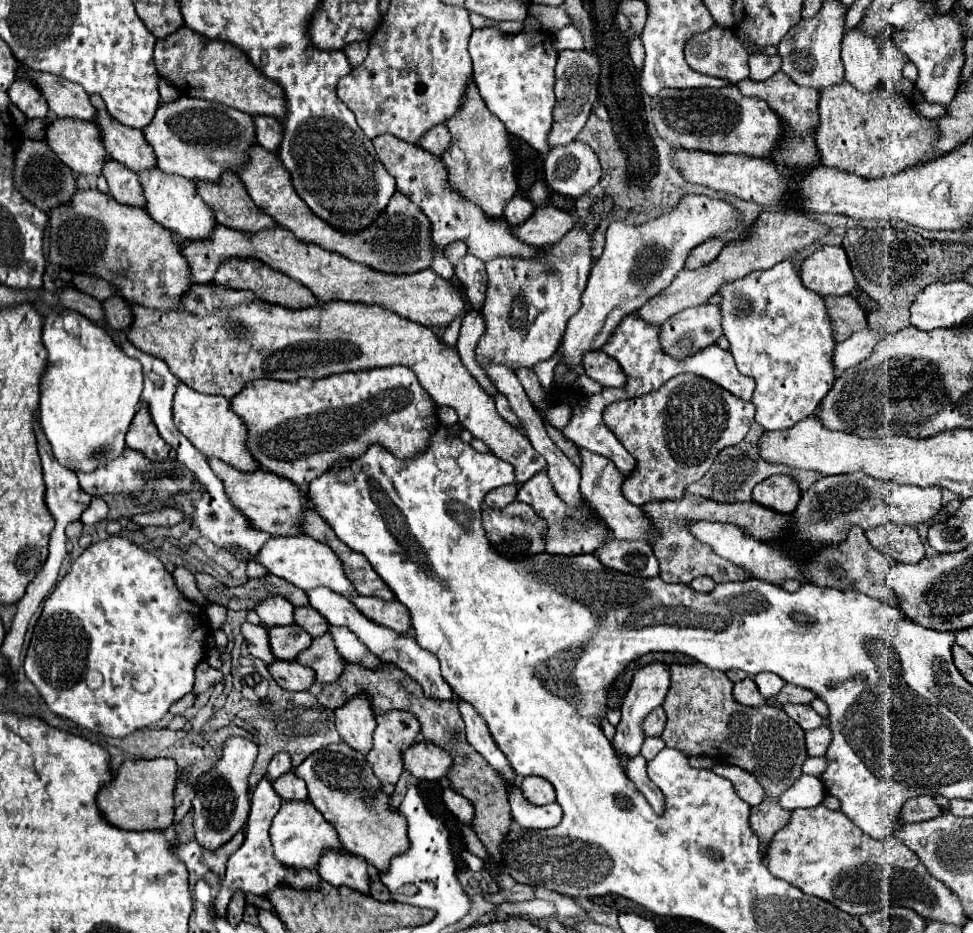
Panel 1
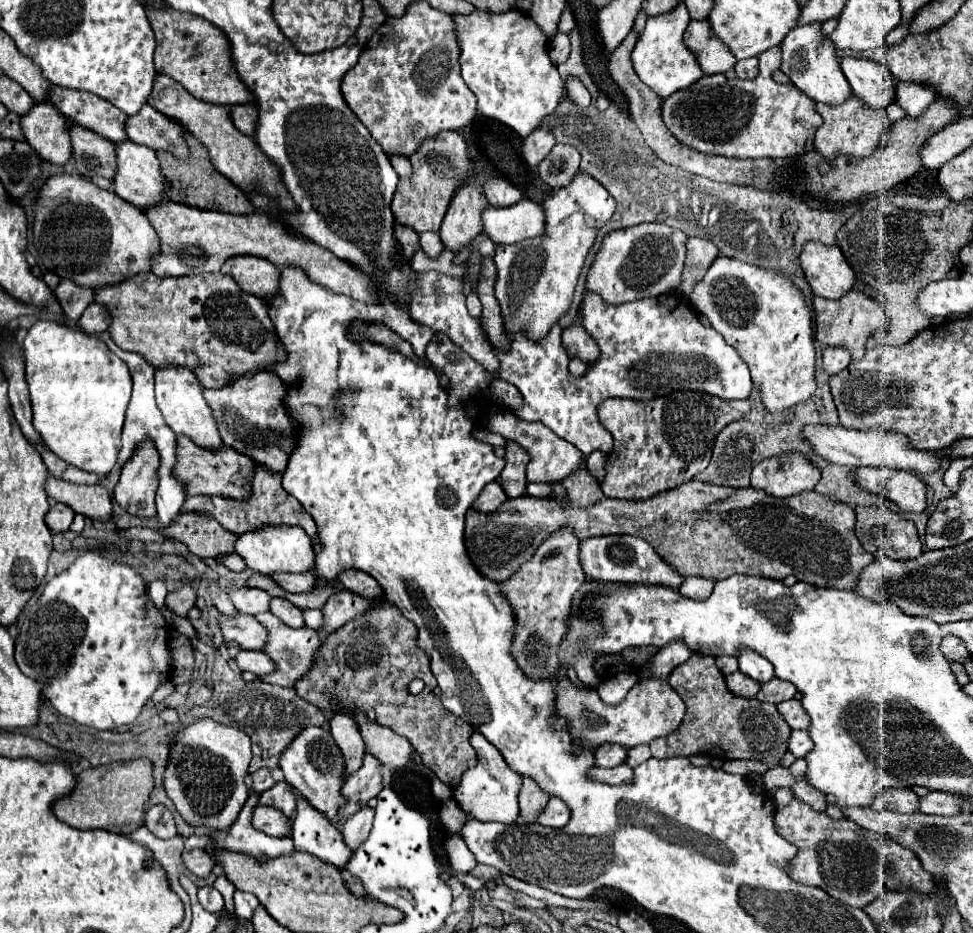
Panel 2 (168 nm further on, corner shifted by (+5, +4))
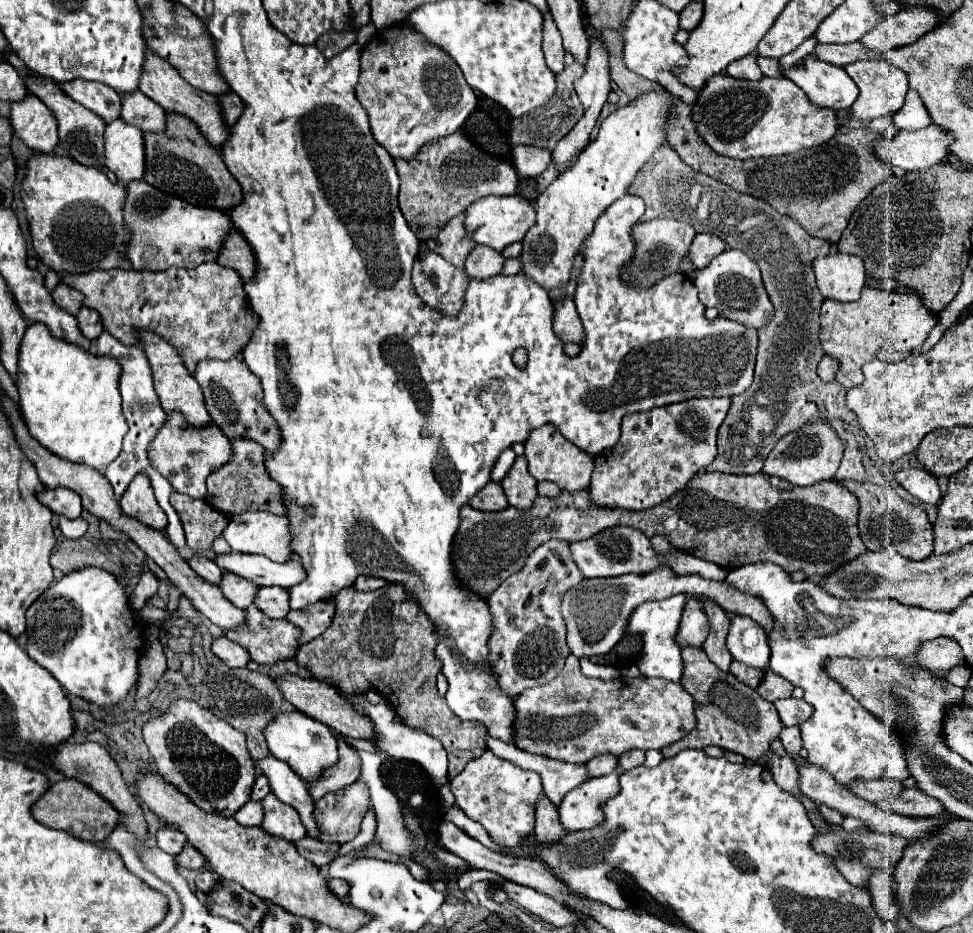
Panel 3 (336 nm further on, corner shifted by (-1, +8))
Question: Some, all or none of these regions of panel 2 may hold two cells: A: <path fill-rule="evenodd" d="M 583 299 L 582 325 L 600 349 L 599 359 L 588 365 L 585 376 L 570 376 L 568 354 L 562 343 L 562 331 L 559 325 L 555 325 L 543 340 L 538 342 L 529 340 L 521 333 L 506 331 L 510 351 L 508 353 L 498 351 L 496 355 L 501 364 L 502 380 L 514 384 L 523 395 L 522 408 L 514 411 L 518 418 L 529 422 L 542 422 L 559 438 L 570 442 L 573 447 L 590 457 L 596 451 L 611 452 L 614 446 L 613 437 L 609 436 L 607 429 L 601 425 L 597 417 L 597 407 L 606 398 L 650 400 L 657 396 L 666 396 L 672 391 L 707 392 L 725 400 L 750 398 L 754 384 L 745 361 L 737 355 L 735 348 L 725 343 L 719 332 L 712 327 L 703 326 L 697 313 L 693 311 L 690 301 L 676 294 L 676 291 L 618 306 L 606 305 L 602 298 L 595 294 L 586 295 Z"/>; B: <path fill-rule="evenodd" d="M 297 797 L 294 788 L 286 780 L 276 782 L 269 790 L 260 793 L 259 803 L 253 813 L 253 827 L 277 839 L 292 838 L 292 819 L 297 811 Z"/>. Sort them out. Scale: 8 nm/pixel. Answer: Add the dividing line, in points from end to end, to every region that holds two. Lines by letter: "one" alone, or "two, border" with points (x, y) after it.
A: one
B: two, border (260, 805), (278, 807), (291, 819)

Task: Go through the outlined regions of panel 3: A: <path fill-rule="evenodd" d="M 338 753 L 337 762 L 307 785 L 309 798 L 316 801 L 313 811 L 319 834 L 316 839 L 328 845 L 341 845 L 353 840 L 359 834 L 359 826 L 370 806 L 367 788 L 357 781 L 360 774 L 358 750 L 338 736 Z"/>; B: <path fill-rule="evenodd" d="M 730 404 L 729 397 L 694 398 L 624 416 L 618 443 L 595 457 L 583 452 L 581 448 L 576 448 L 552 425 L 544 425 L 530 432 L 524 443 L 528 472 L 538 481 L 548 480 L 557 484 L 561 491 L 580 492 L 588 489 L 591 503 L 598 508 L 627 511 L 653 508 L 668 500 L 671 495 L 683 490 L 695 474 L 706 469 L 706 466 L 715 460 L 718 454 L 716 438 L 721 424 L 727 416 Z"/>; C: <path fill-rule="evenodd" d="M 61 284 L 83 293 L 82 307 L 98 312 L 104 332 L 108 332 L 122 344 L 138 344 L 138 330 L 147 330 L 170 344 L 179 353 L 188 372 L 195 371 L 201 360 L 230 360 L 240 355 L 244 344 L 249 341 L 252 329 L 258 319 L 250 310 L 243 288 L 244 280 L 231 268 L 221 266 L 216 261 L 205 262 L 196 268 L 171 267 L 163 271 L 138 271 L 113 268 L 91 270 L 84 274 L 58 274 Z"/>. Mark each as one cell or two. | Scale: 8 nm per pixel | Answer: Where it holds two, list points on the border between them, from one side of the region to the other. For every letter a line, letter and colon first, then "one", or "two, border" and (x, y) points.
A: two, border (356, 781), (345, 786), (335, 794), (324, 795), (316, 802)
B: two, border (594, 457), (591, 473), (588, 488)
C: one

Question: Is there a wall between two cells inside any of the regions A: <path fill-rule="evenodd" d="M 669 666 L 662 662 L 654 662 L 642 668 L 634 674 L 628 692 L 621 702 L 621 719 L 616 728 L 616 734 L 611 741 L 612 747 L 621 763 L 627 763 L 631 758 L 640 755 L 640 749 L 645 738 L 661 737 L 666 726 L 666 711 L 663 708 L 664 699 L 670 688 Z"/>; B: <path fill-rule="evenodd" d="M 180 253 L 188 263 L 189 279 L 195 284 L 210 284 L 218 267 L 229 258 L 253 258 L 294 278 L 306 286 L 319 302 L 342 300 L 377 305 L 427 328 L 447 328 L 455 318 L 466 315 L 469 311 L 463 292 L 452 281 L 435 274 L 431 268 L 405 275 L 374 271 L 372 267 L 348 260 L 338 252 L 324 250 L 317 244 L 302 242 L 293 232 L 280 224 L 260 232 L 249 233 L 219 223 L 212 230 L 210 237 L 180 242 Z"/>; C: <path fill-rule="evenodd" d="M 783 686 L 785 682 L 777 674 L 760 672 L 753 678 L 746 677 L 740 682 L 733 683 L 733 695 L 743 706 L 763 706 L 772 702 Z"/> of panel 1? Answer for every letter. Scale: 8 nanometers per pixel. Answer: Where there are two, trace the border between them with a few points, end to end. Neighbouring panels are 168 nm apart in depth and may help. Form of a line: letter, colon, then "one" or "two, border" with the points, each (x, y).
A: two, border (662, 705), (658, 705), (641, 722), (640, 727), (645, 737)
B: one
C: two, border (753, 678), (757, 689), (770, 701)

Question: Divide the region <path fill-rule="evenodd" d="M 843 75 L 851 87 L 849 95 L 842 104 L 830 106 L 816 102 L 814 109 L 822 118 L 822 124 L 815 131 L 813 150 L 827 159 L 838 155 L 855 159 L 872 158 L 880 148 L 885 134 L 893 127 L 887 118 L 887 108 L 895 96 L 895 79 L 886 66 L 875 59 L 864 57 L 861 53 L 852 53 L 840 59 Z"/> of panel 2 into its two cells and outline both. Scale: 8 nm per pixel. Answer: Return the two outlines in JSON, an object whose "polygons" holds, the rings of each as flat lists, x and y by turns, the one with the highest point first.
{"polygons":[[[852,53,840,59,840,65,852,95,859,97,870,108,885,109,892,104,895,79,881,62,861,53]],[[849,95,842,104,835,106,816,102,814,109,821,116,822,124,815,131,813,150,827,159,836,158,838,155,855,159,872,158,880,148,884,135,894,125,887,118,887,110,870,108,855,95]]]}

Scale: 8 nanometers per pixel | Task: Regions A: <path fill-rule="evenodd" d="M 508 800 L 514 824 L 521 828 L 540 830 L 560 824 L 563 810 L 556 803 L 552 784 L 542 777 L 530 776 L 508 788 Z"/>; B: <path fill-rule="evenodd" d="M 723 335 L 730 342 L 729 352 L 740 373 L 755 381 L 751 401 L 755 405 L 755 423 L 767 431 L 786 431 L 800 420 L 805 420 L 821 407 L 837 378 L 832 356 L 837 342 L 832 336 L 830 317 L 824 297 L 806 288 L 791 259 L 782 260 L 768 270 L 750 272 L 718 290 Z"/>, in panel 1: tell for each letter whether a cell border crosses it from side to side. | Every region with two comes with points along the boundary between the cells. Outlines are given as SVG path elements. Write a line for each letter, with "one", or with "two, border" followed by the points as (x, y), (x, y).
A: two, border (518, 785), (522, 795), (530, 803), (544, 805), (552, 801), (555, 802)
B: one

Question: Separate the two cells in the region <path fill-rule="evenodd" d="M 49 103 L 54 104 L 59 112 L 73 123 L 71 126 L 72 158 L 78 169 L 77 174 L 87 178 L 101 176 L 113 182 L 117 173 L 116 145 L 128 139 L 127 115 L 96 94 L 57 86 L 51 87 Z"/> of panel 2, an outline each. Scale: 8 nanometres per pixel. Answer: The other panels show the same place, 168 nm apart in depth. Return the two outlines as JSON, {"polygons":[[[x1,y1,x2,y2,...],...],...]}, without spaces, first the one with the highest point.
{"polygons":[[[52,86,49,103,54,104,59,112,63,113,66,118,69,118,70,122,74,125,83,126,83,128,103,136,103,138,113,142,113,144,122,144,122,142,126,142,128,139,126,131,127,115,96,94]],[[71,126,73,160,77,174,101,176,113,182,117,173,116,144,83,126]]]}

